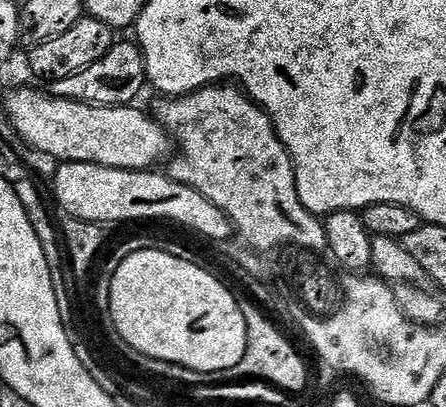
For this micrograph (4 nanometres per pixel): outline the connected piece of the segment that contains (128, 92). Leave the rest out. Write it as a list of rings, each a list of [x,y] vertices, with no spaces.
[[[116,42],[101,58],[101,62],[93,62],[81,74],[73,74],[69,78],[50,81],[50,95],[62,100],[76,100],[82,104],[95,104],[98,108],[125,108],[136,103],[135,100],[142,94],[143,88],[148,87],[145,58],[139,49],[138,43],[123,44]]]

